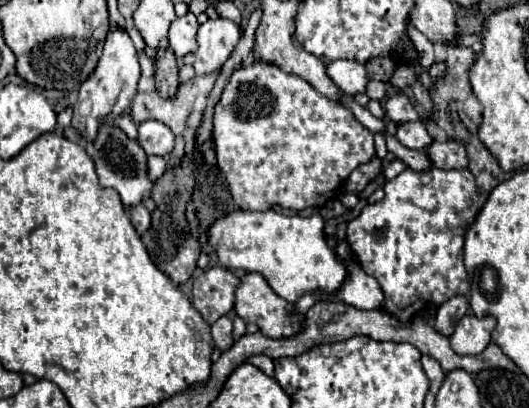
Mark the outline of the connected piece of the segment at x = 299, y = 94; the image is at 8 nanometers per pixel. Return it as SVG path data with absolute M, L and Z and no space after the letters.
M253 63L231 75L215 107L213 139L217 163L225 173L233 201L239 209L249 211L267 211L273 205L293 211L323 207L337 195L339 185L349 173L375 155L373 133L365 129L345 105L319 95L305 79L269 63Z

